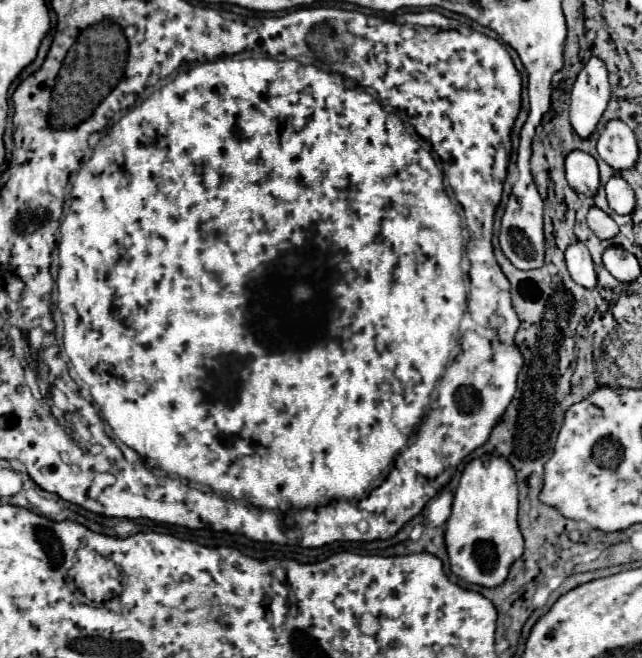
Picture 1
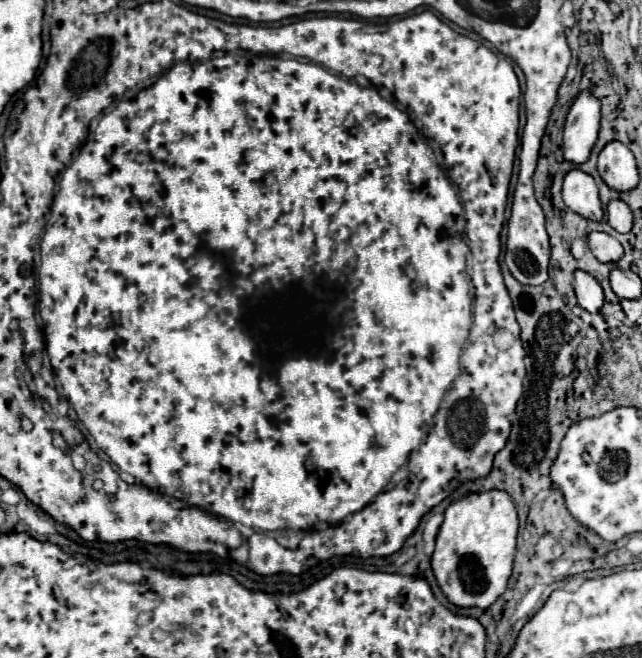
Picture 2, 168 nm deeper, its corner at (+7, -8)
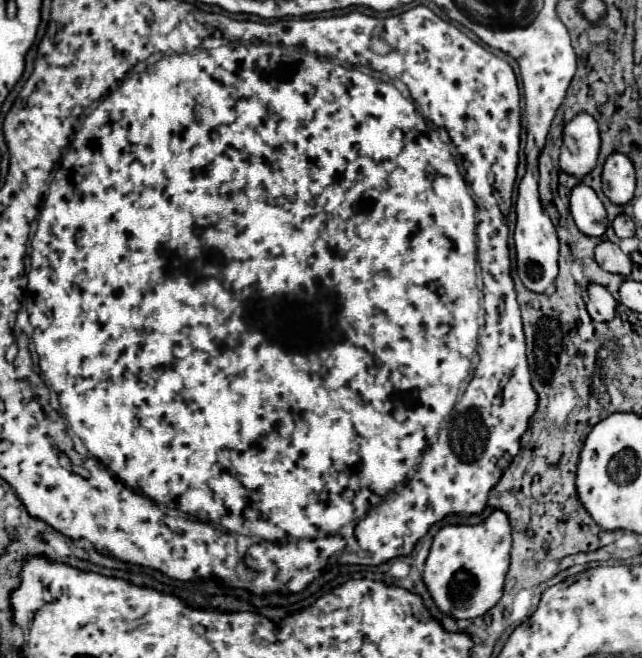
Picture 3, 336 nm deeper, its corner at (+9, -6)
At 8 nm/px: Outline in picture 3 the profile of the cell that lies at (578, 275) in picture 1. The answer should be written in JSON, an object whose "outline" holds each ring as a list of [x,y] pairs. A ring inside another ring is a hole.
{"outline":[[[592,284],[592,286],[588,286],[586,308],[588,308],[588,314],[590,314],[590,318],[594,322],[606,322],[606,320],[610,320],[614,316],[616,302],[608,294],[608,290],[604,290],[604,286]]]}

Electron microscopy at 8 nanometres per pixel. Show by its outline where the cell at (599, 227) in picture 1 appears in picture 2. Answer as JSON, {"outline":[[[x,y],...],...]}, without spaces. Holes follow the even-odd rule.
{"outline":[[[592,232],[592,234],[588,236],[588,242],[590,242],[592,254],[594,254],[600,262],[616,264],[616,262],[624,256],[622,244],[620,244],[616,238],[612,238],[610,234],[604,234],[604,232]]]}

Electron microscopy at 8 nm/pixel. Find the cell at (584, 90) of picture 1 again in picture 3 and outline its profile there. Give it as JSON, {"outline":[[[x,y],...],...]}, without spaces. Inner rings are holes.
{"outline":[[[580,112],[564,126],[560,168],[566,174],[584,176],[596,166],[598,150],[600,150],[598,122],[588,112]]]}

